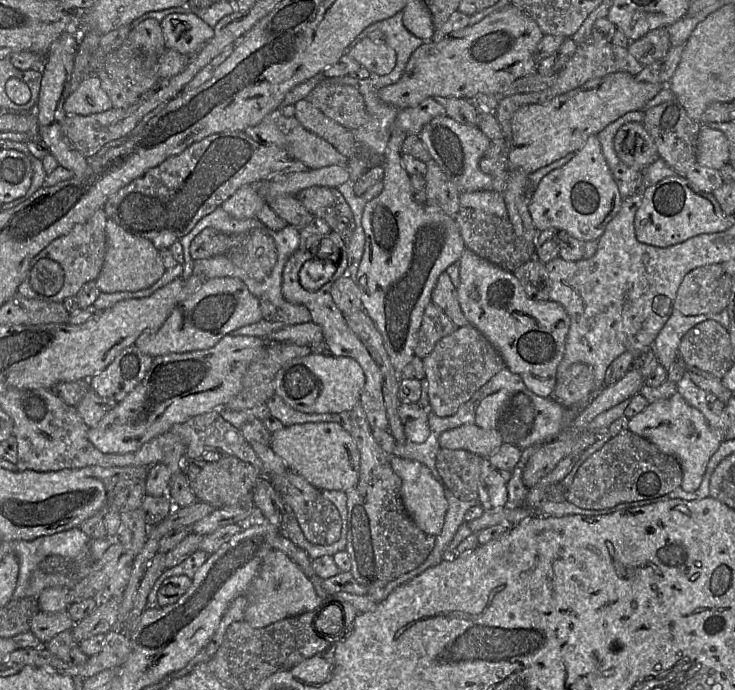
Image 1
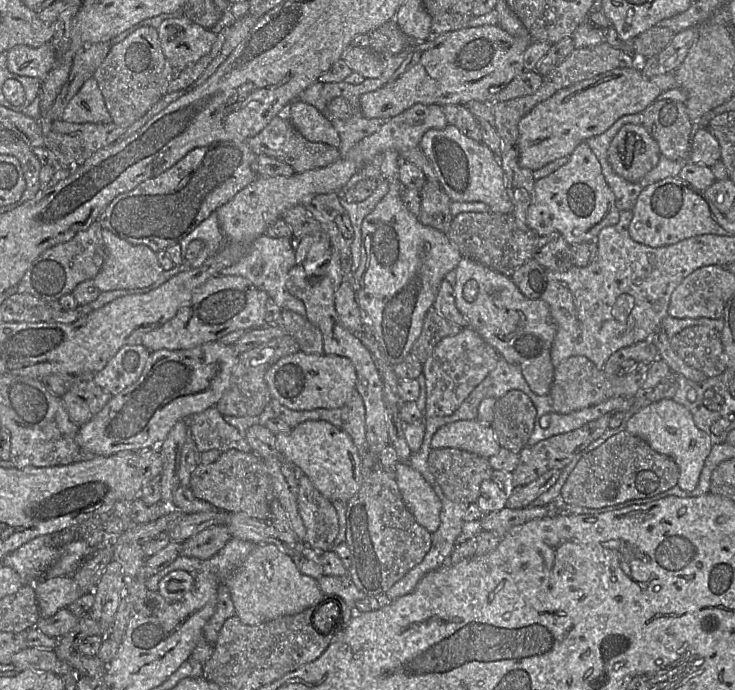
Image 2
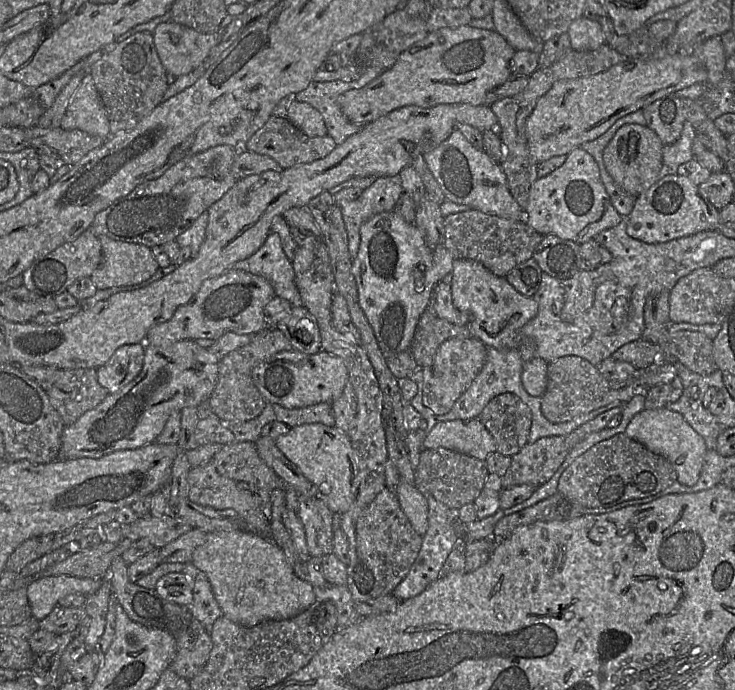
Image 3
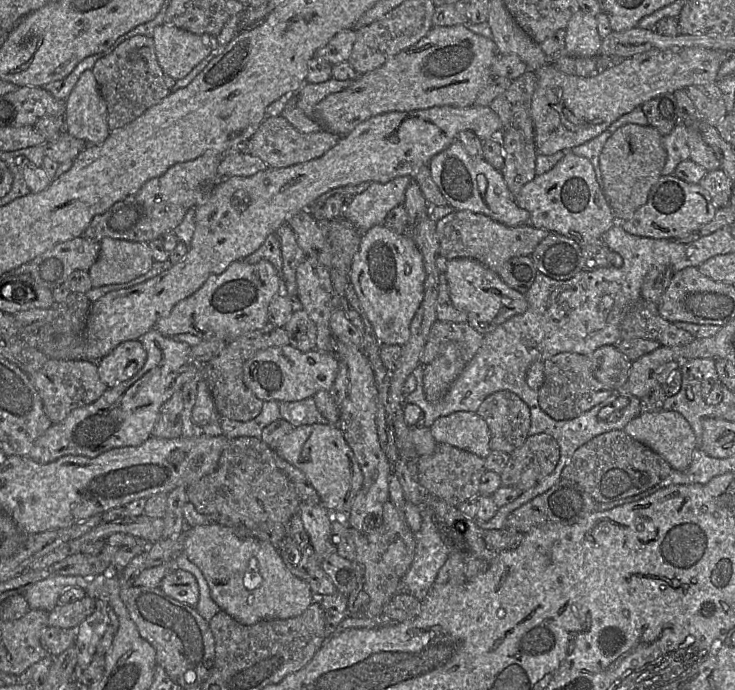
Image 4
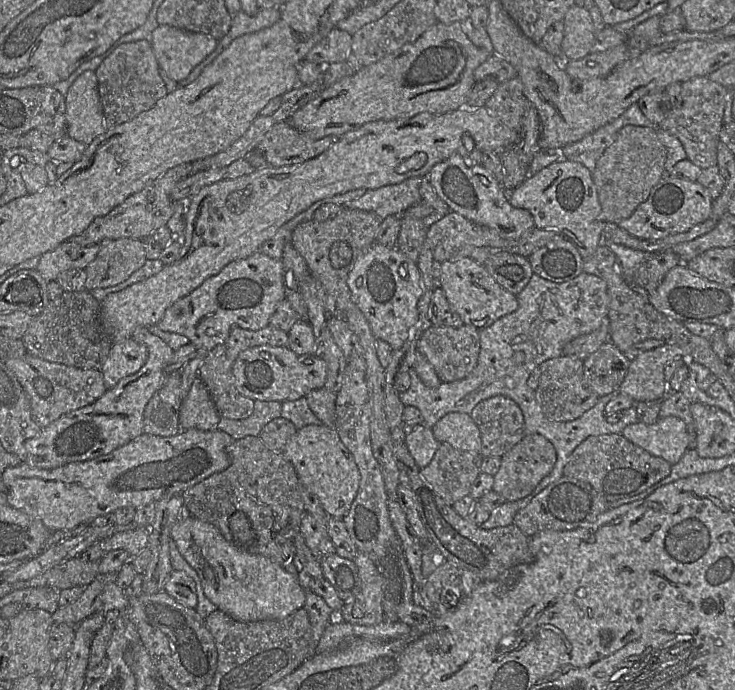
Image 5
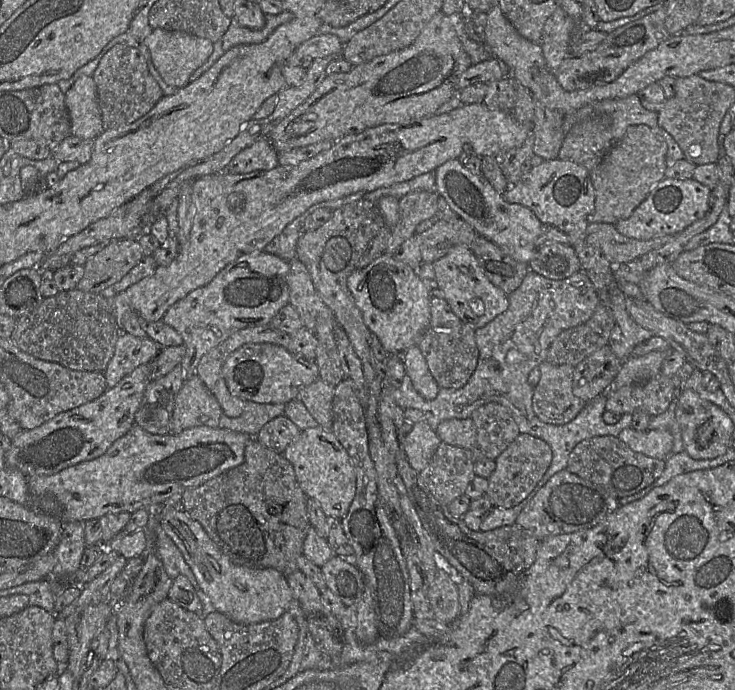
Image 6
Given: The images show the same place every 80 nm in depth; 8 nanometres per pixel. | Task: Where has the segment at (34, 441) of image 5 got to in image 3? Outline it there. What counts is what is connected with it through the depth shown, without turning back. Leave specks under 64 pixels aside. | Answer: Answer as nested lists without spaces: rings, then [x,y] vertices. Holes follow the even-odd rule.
[[[183,340],[167,347],[143,341],[144,365],[140,374],[74,423],[65,426],[61,436],[62,458],[99,458],[117,450],[137,449],[151,444],[163,431],[174,411],[200,407],[206,403],[218,381],[220,359],[196,341]]]

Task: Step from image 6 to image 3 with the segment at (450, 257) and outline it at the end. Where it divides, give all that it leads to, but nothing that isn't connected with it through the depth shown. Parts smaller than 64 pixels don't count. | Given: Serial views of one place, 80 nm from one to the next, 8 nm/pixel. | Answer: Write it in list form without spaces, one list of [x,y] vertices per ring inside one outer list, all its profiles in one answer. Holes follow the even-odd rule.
[[[461,258],[453,261],[451,290],[453,305],[469,316],[473,337],[498,350],[517,349],[520,330],[538,313],[538,303],[533,298],[523,296],[505,277],[496,276],[476,261]]]

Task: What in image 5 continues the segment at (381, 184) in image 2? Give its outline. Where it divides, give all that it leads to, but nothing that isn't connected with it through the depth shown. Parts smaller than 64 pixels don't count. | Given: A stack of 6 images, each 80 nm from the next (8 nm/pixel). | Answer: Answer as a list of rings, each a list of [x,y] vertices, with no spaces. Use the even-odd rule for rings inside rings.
[[[413,177],[401,183],[370,189],[349,203],[350,208],[374,212],[381,219],[389,215],[402,216],[411,206],[422,201],[420,196],[421,177]]]

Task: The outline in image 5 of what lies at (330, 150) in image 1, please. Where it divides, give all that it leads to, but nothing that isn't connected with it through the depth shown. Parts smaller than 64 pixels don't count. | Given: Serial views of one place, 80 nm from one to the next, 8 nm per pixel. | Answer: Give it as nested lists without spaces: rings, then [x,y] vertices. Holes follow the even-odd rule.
[[[282,121],[272,126],[257,149],[264,154],[269,166],[289,166],[317,157],[334,143],[335,138],[312,139],[289,122]]]

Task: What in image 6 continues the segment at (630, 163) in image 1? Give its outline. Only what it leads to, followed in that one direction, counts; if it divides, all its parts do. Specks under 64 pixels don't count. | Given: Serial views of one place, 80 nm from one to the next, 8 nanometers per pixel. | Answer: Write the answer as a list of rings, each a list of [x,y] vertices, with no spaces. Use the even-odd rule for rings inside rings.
[[[646,124],[630,125],[600,163],[590,171],[595,191],[595,209],[588,216],[589,224],[616,225],[627,219],[647,198],[651,190],[666,176],[667,144]]]

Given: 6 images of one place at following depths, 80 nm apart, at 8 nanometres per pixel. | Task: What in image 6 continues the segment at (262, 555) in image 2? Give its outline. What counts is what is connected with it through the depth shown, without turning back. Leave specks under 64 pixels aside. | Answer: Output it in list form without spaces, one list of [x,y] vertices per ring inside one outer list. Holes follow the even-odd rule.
[[[163,507],[158,516],[163,530],[181,551],[217,612],[238,624],[276,620],[288,612],[294,598],[284,574],[273,568],[251,568],[235,564],[214,543],[203,526],[181,507]]]

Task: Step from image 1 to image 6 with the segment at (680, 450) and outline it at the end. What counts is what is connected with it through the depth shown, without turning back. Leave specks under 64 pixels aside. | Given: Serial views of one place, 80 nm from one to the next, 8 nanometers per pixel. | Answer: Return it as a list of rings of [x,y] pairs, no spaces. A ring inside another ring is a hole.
[[[628,427],[617,437],[633,451],[664,461],[675,445],[673,434],[666,429],[637,431]]]

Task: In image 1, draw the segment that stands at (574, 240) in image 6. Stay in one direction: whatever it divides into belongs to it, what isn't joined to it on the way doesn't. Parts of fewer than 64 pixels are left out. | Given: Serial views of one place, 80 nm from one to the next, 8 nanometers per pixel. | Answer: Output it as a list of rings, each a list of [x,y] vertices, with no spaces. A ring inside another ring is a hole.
[[[591,135],[568,163],[551,171],[540,181],[530,202],[529,212],[538,232],[556,229],[582,242],[597,241],[619,212],[622,202],[600,141],[597,135]]]

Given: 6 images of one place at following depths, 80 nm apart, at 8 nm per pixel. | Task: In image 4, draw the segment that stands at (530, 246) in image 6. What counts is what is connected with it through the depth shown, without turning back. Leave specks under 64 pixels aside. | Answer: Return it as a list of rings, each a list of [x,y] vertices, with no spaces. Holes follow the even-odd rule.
[[[455,140],[445,150],[432,157],[428,168],[433,181],[455,211],[483,214],[509,227],[529,224],[529,212],[516,204],[502,172],[496,170],[484,158],[471,157],[459,140]]]

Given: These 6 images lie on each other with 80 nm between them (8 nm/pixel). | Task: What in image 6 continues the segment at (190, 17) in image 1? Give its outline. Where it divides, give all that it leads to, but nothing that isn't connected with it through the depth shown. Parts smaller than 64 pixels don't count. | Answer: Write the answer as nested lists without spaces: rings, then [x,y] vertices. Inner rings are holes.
[[[155,28],[145,39],[152,62],[162,79],[171,86],[184,87],[190,83],[190,76],[202,66],[213,52],[213,42],[190,33]]]

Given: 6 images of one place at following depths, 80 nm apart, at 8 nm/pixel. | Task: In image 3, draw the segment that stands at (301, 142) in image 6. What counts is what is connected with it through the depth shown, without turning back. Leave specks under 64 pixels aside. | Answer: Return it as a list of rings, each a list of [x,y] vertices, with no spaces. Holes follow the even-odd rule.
[[[470,26],[441,28],[430,32],[421,41],[402,52],[395,64],[360,89],[347,91],[339,96],[338,103],[350,122],[366,125],[388,113],[405,107],[432,108],[441,104],[485,104],[488,92],[502,85],[512,74],[510,61],[516,50],[495,30]]]

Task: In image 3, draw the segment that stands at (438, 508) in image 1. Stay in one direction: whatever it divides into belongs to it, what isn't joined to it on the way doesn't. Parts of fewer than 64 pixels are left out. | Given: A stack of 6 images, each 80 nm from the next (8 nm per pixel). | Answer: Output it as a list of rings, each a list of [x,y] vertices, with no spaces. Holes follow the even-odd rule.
[[[400,480],[396,495],[401,509],[408,518],[413,529],[423,536],[428,529],[428,501],[426,496],[416,487]]]

